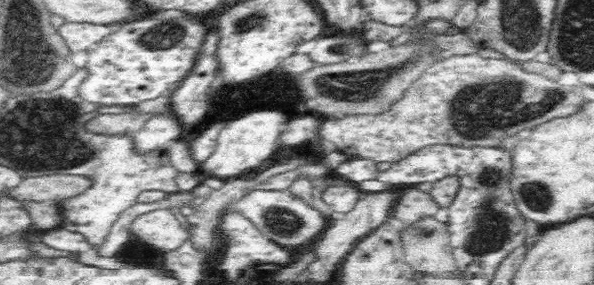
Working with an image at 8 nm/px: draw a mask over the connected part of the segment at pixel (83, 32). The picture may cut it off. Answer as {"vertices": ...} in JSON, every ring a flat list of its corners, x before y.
{"vertices":[[66,22,56,28,57,34,63,39,69,54,84,51,90,45,98,43,100,39,110,33,110,29,114,29,114,27,80,22]]}

